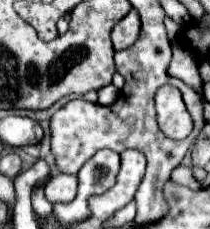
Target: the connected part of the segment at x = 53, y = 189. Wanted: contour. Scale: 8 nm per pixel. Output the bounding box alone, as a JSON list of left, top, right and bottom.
[44,173,78,205]

